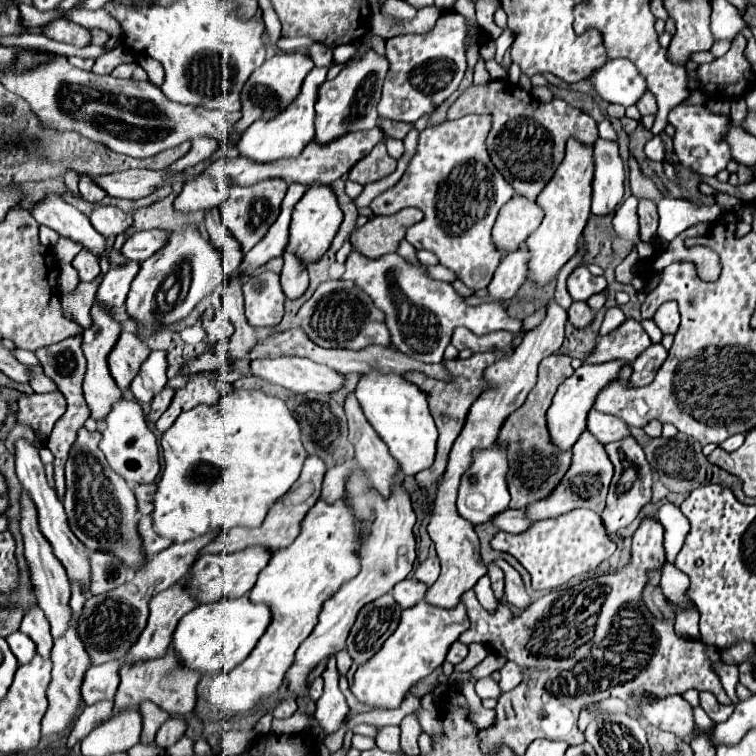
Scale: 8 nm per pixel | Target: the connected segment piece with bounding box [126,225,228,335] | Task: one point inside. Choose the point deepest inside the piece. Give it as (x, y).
(169, 284)

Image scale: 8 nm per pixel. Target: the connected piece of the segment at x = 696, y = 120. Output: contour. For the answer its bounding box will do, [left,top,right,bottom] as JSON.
[668,103,732,177]

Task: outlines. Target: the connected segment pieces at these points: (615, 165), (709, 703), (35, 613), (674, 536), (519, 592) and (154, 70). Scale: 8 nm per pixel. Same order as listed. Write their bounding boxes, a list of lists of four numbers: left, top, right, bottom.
[[592,139,624,215],[700,691,734,723],[20,605,52,659],[658,503,690,561],[496,559,532,609],[138,57,164,87]]

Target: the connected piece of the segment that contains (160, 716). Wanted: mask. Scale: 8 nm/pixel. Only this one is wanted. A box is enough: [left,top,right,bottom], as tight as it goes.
[140,701,170,743]

